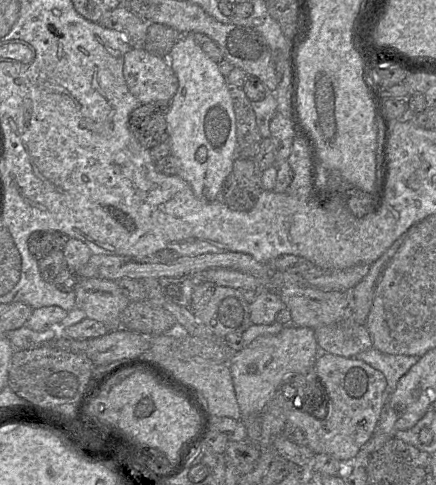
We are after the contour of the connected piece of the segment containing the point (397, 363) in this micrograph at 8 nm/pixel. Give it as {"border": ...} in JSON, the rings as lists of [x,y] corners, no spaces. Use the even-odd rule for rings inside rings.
{"border":[[[373,347],[357,354],[354,358],[365,362],[384,375],[389,388],[387,398],[396,389],[399,379],[420,359],[418,356],[385,354]]]}

